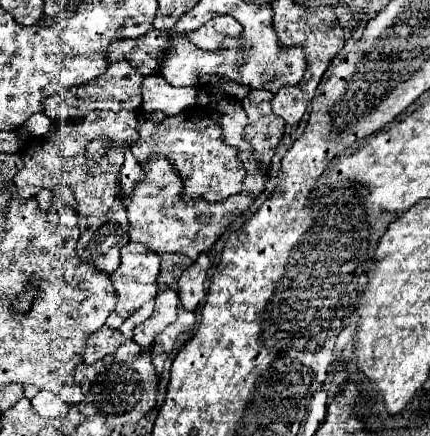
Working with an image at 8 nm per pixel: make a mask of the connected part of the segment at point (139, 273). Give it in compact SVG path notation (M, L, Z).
M127 242L121 248L121 264L109 278L117 294L115 312L123 320L157 294L159 268L161 258L153 250L135 242Z

